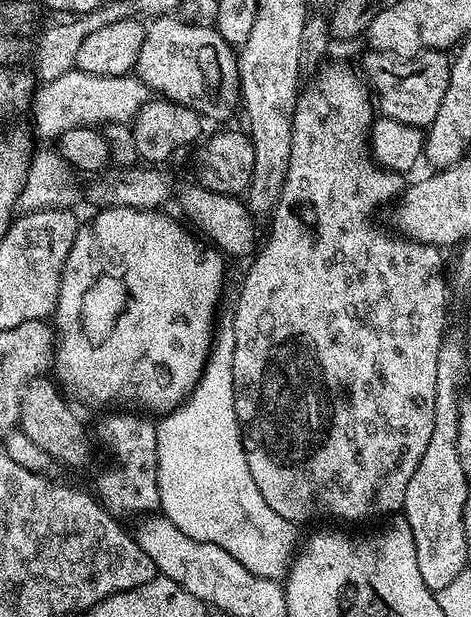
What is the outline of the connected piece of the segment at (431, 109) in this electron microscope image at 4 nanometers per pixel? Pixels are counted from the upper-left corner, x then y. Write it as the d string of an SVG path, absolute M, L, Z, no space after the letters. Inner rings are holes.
M421 50L419 54L407 60L396 60L392 74L388 74L387 57L376 56L372 70L376 79L374 96L378 101L379 113L394 121L419 128L428 128L438 116L443 97L447 94L448 82L451 80L452 62L443 50ZM380 100L380 102L379 102Z

